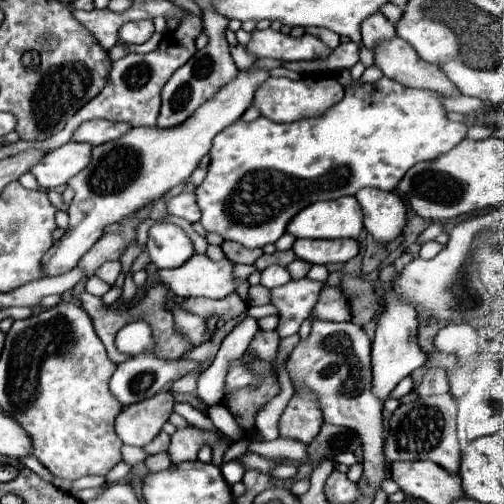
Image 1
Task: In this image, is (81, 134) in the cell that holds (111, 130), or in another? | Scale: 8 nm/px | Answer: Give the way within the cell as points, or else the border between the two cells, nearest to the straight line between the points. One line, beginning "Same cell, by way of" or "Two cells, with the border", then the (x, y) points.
Same cell, by way of (96, 133)

